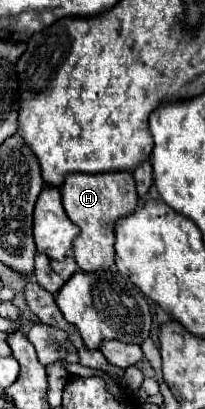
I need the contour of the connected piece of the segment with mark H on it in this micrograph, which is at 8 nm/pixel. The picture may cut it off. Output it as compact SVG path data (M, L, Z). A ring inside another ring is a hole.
M130 172L70 174L70 176L66 176L60 192L62 192L62 204L64 204L64 210L66 210L68 218L72 220L72 224L76 224L80 228L80 234L74 238L74 260L76 260L78 268L86 274L102 272L106 268L112 268L114 266L114 224L122 216L132 214L136 210L136 202L138 202L138 194L136 194L132 174Z

